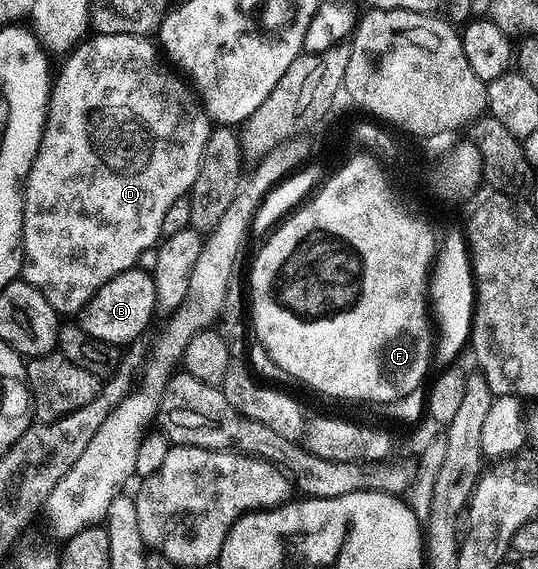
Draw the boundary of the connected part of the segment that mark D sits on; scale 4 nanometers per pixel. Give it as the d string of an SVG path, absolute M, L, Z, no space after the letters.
M93 34L73 47L61 63L64 64L61 65L56 80L54 80L54 75L50 83L52 95L48 98L48 116L44 122L42 141L30 165L30 173L24 180L22 277L27 283L40 290L42 297L50 301L50 305L57 313L64 317L72 317L84 307L90 297L94 297L98 289L102 289L102 285L106 285L106 281L110 281L110 277L137 266L141 262L139 259L148 250L149 254L161 242L162 220L166 218L170 205L174 205L176 199L187 196L194 185L194 177L198 177L198 165L202 165L202 149L206 149L210 120L208 114L204 112L204 104L200 102L195 90L186 82L185 76L169 66L161 48L151 38L142 35Z

